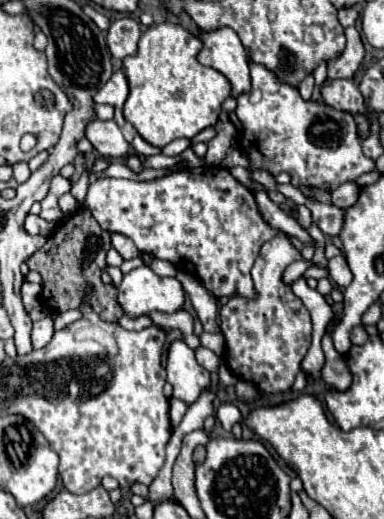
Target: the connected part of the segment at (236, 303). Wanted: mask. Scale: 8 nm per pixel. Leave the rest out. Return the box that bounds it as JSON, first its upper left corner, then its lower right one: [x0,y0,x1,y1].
[219,234,311,394]

